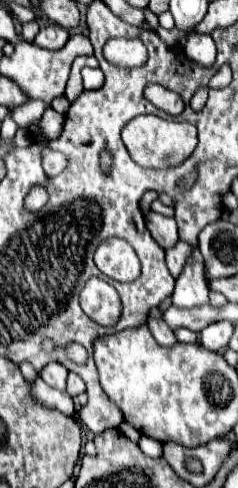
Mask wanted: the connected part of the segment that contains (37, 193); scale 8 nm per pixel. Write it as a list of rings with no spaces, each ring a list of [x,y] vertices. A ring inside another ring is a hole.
[[[32,187],[32,191],[24,199],[24,207],[28,211],[40,211],[46,201],[48,201],[48,191],[44,191],[44,187]]]

